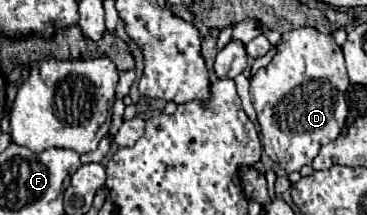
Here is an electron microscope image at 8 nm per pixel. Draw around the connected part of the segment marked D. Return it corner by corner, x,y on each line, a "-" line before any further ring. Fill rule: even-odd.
311,26
285,32
275,58
265,68
259,68
251,76
251,100
257,112
257,122
261,128
259,134
265,154
273,162
277,162
277,166
283,168
287,174
299,172
301,166
311,164
313,158
319,154
319,148
333,142
339,136
341,128
345,126
347,88
349,88
349,78
343,62
343,52
335,44
331,34
321,34

